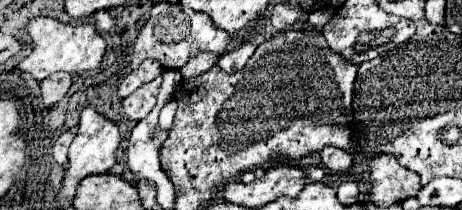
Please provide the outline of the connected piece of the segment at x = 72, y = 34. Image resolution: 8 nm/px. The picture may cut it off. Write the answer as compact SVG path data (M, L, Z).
M37 17L31 19L29 25L29 35L31 35L31 45L33 51L27 55L17 67L29 75L33 75L37 81L49 77L55 71L65 71L65 73L83 73L89 69L95 69L101 65L101 59L105 55L105 39L95 31L93 25L67 25L51 17Z

